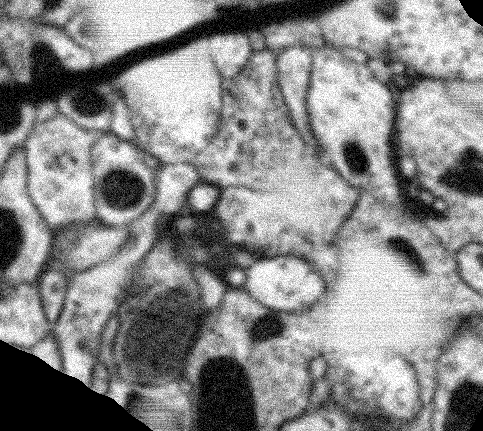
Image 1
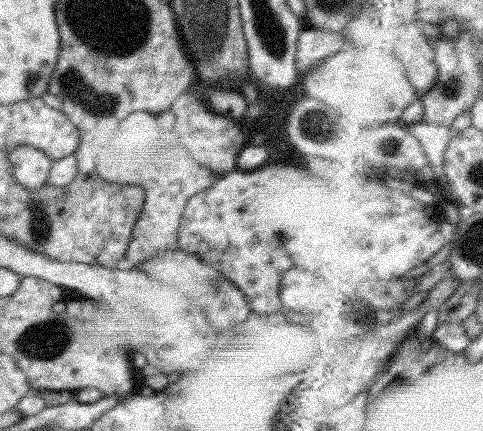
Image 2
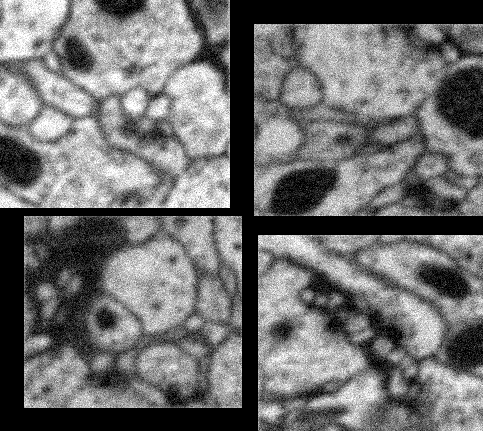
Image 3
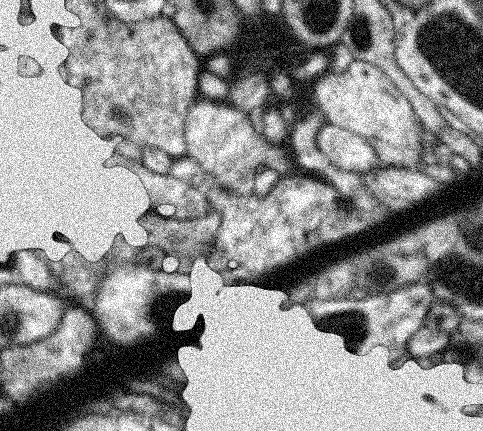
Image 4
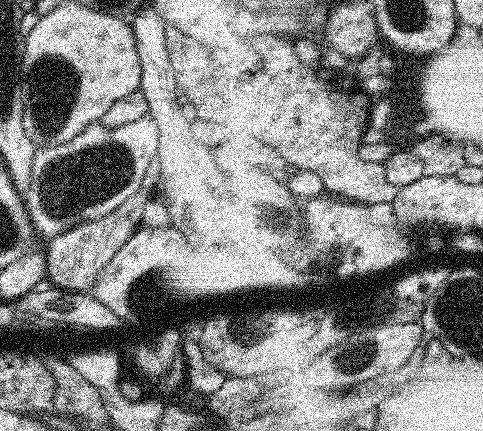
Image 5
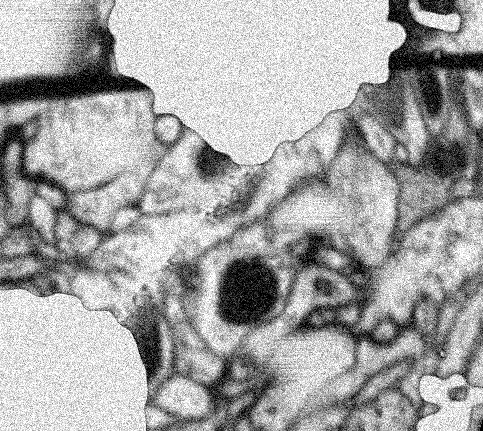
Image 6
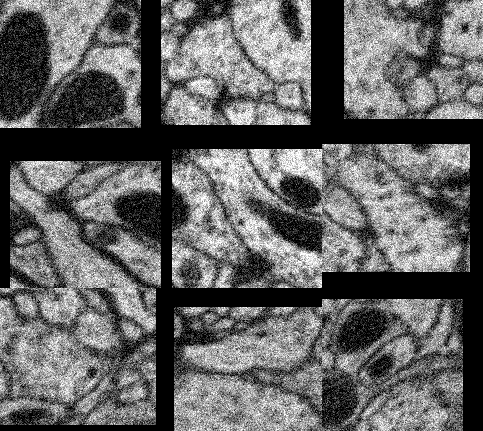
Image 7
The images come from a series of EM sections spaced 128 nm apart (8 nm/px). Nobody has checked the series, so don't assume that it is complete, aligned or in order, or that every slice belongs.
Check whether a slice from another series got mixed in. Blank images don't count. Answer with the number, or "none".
none

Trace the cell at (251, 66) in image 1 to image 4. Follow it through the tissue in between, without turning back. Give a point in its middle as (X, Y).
(268, 249)

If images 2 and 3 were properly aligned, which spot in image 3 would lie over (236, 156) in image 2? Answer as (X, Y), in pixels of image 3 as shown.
(225, 144)

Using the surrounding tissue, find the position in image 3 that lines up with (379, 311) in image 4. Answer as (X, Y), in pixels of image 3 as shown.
(359, 166)

